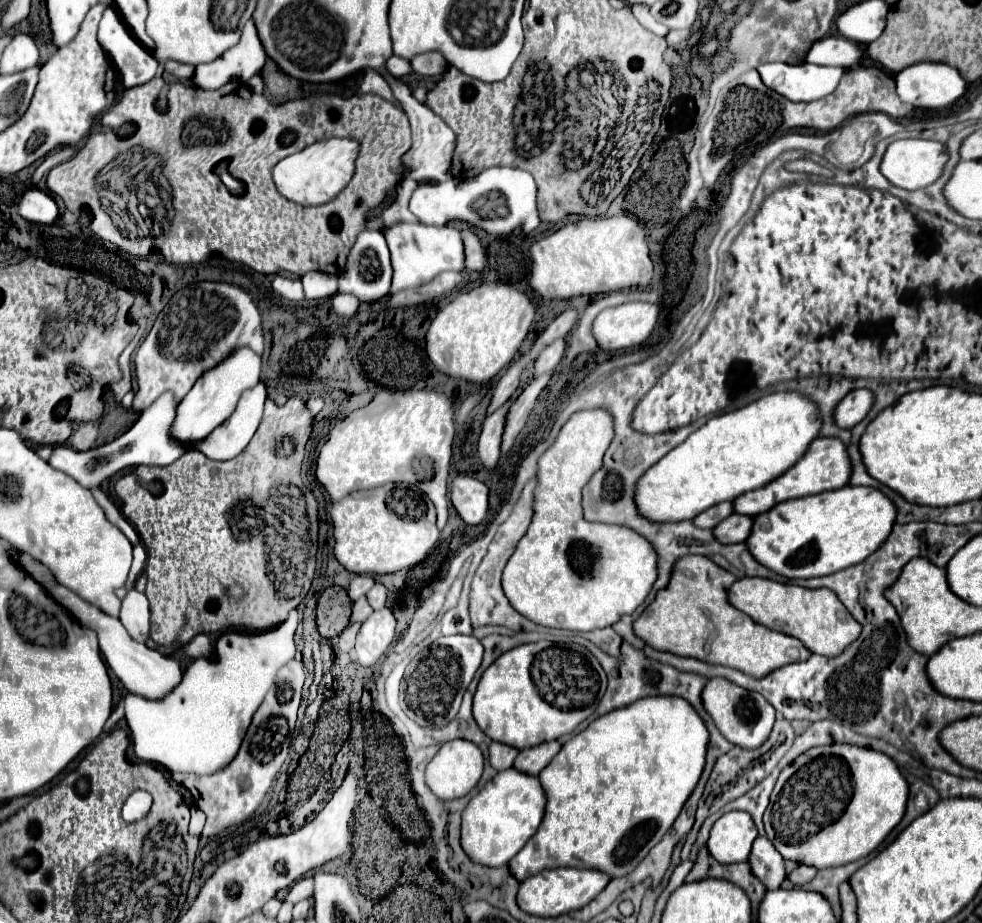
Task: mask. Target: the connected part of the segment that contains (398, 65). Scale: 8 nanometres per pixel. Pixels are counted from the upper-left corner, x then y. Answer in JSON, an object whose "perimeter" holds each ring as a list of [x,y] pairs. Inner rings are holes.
{"perimeter":[[[392,56],[386,66],[392,72],[392,76],[396,76],[396,78],[404,78],[410,72],[410,62],[400,58],[400,56]]]}

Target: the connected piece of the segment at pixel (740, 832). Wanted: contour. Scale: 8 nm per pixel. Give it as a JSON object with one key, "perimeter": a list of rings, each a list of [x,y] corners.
{"perimeter":[[[728,812],[710,830],[708,850],[720,864],[746,862],[758,830],[746,812]]]}

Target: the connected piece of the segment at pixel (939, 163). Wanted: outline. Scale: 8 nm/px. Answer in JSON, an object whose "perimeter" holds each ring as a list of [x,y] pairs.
{"perimeter":[[[922,138],[894,140],[892,144],[888,144],[888,148],[882,156],[880,172],[884,174],[884,178],[888,178],[888,182],[892,182],[898,188],[918,190],[940,178],[940,172],[942,172],[946,160],[948,160],[946,146],[936,140],[922,140]]]}

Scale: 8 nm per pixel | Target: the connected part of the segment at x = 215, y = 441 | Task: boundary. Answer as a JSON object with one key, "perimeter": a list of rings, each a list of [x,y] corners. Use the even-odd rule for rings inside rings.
{"perimeter":[[[262,382],[246,390],[234,414],[206,438],[204,456],[208,456],[210,460],[230,460],[238,456],[248,446],[260,424],[264,400],[266,400],[266,388]]]}

